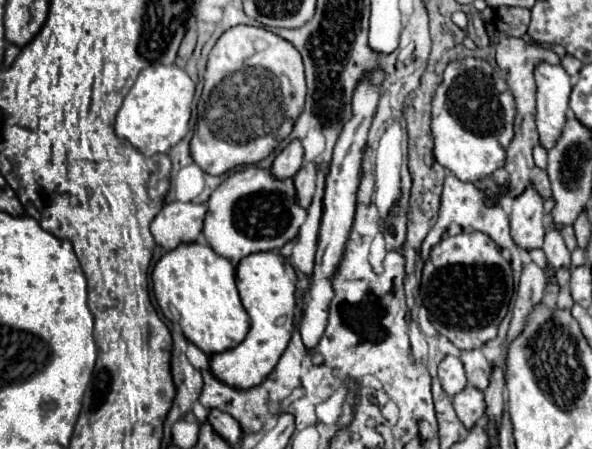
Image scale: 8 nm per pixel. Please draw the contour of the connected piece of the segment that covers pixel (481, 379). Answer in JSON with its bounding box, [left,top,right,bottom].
[460,351,492,389]

